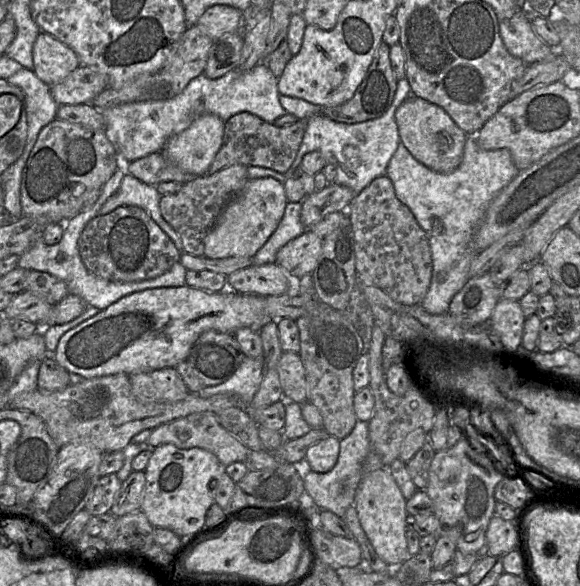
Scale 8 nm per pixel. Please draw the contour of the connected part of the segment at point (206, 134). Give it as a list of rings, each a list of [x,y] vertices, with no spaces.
[[[203,114],[185,130],[171,136],[160,152],[182,170],[201,176],[207,173],[221,148],[223,134],[223,120],[213,114]]]

